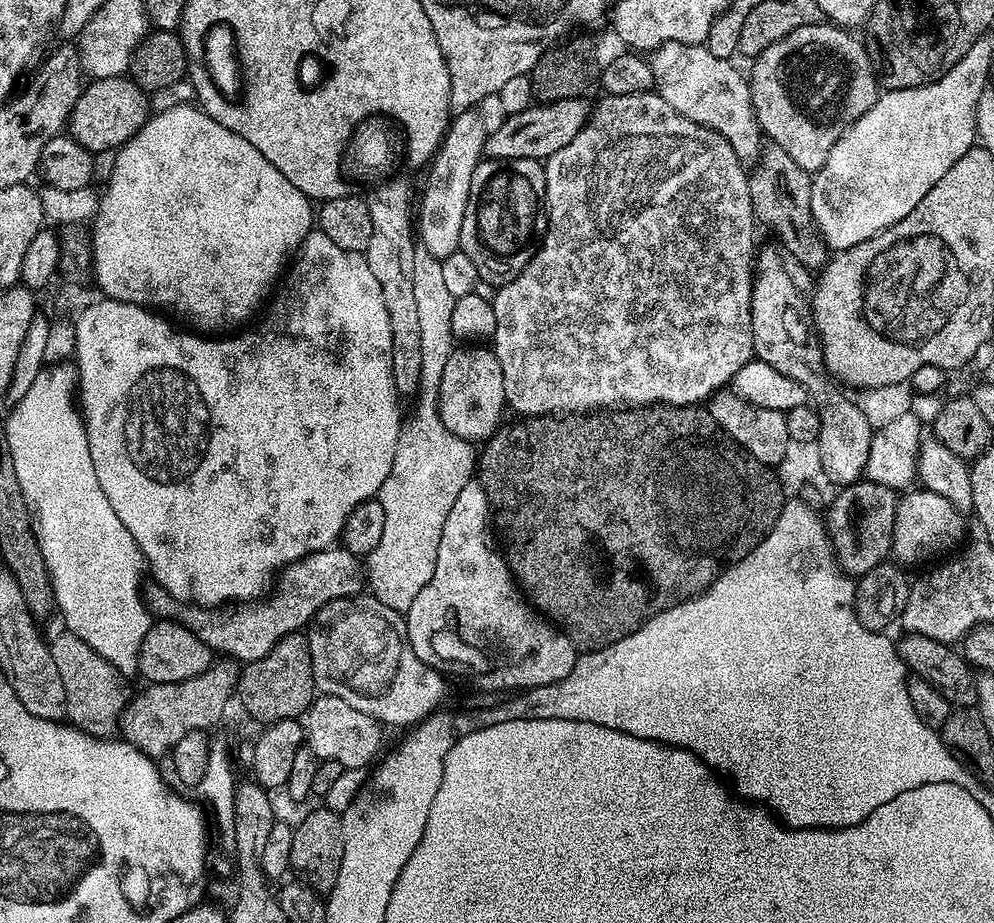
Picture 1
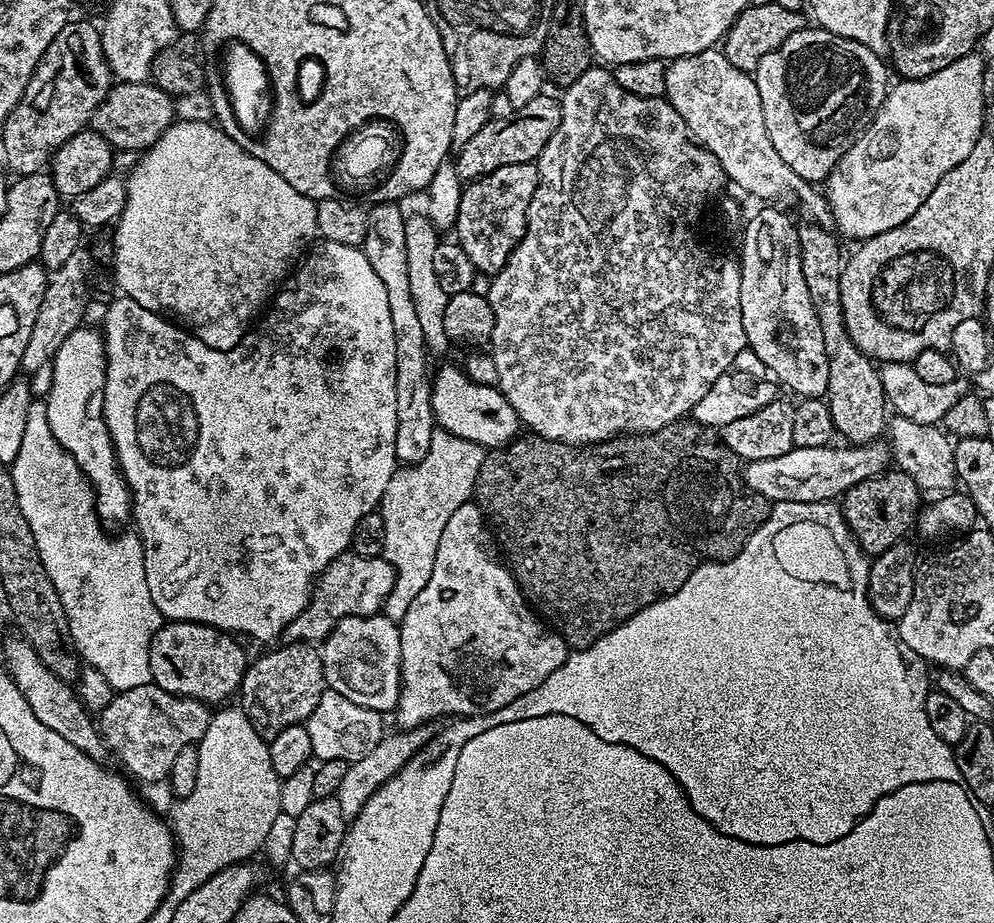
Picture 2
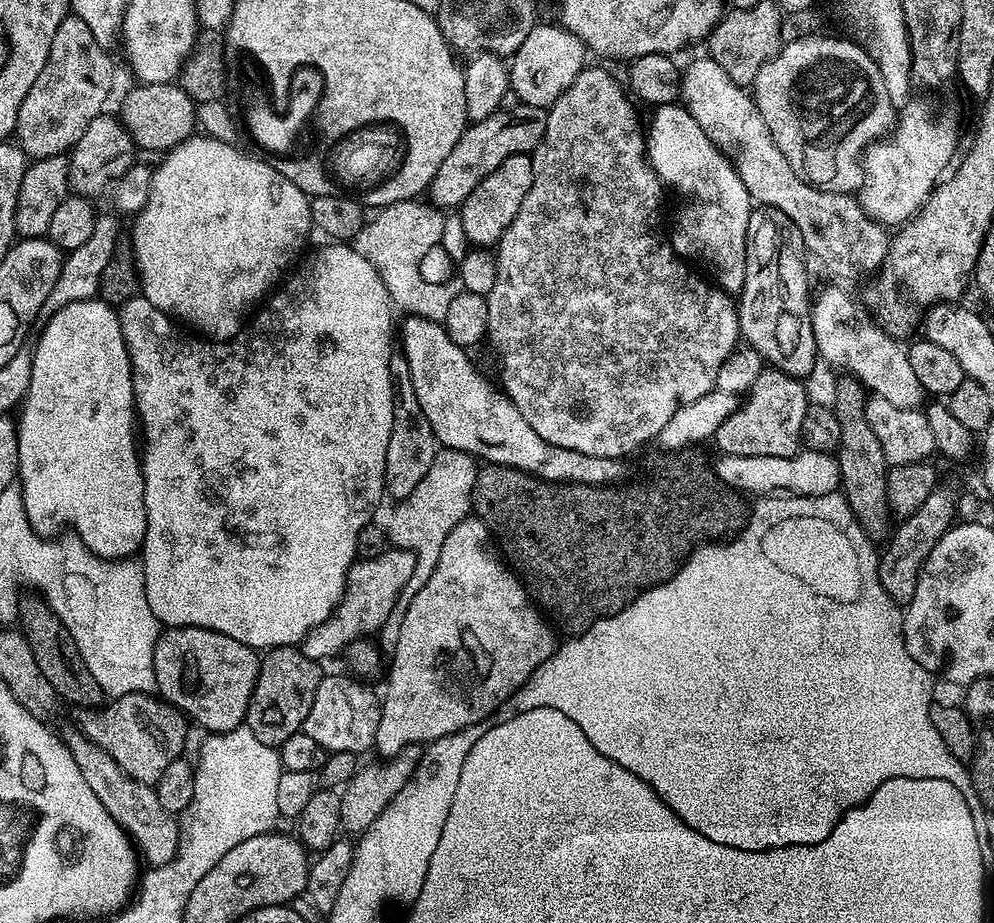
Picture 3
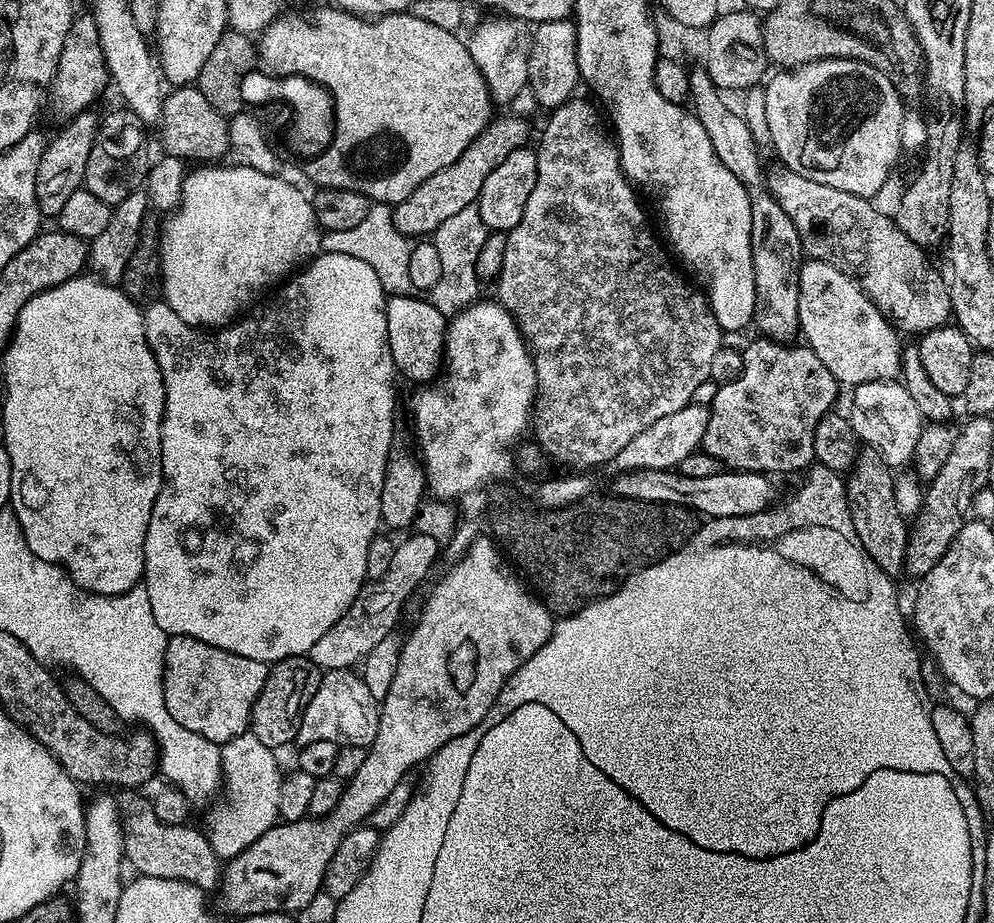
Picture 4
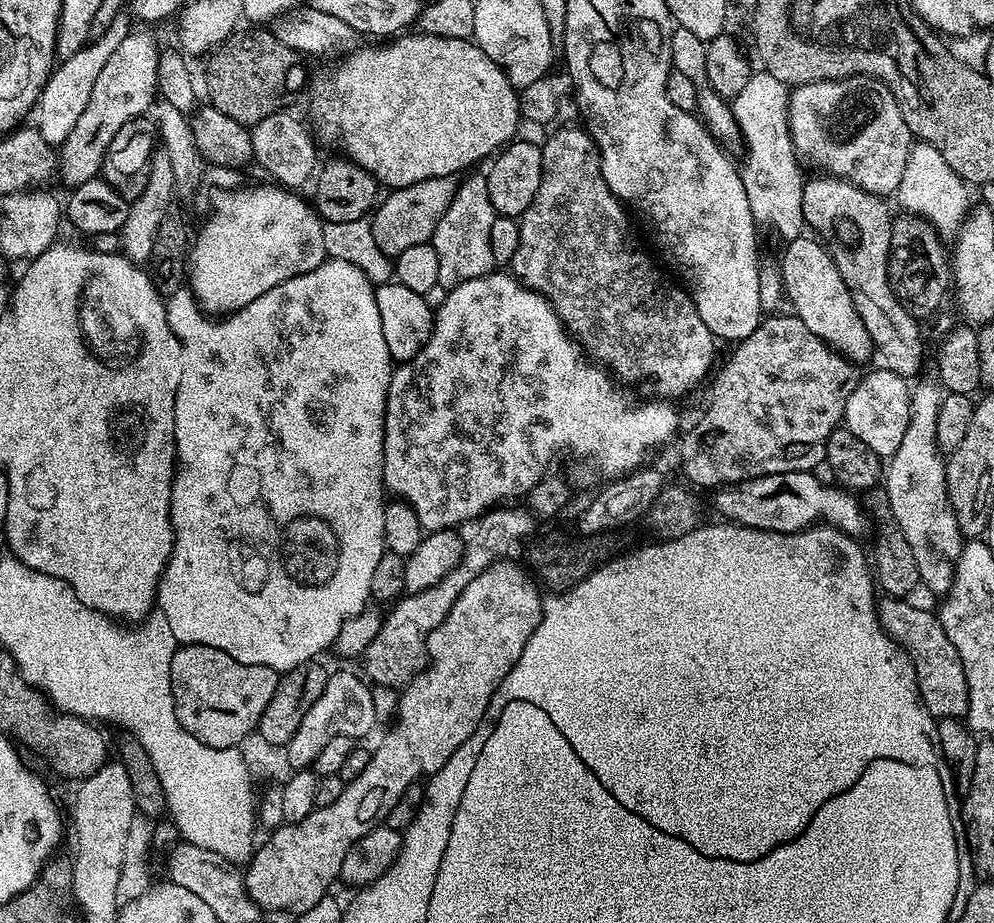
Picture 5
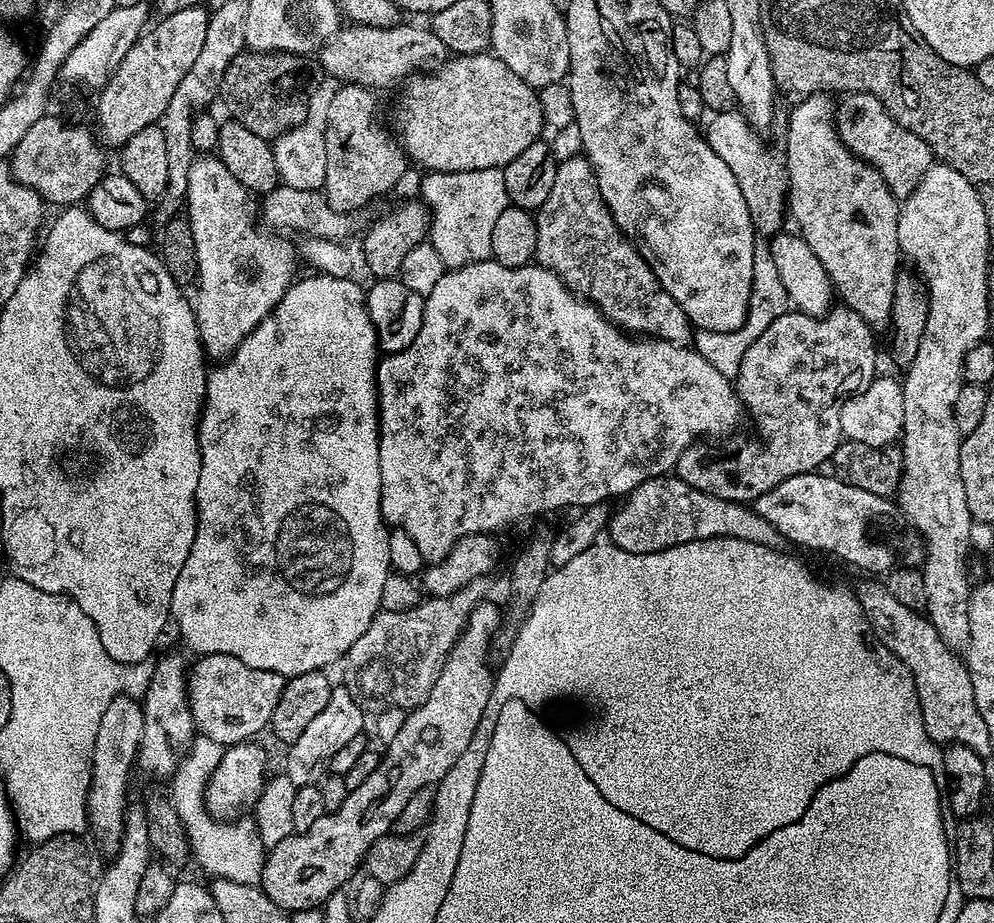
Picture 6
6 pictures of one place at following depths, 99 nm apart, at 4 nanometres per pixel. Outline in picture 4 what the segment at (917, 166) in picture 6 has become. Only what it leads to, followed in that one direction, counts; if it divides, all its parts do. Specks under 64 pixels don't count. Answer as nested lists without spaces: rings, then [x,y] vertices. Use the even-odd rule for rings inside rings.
[[[850,58],[815,60],[777,73],[772,81],[769,79],[763,85],[763,90],[770,148],[784,163],[781,165],[789,172],[802,174],[802,178],[810,178],[810,182],[822,182],[834,186],[834,190],[846,190],[846,194],[876,198],[896,159],[902,155],[900,139],[906,104],[899,88],[874,66]]]

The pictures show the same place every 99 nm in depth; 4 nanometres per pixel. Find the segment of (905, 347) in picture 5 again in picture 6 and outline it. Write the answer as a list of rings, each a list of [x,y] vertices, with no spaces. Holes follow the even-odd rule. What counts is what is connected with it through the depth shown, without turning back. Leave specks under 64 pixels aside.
[[[808,94],[788,116],[788,133],[784,136],[782,160],[787,165],[787,211],[796,223],[795,231],[810,246],[825,267],[835,295],[843,305],[854,310],[873,330],[887,329],[892,322],[894,282],[902,268],[898,246],[898,218],[901,201],[889,190],[882,174],[874,166],[860,160],[836,135],[834,104],[827,95]]]

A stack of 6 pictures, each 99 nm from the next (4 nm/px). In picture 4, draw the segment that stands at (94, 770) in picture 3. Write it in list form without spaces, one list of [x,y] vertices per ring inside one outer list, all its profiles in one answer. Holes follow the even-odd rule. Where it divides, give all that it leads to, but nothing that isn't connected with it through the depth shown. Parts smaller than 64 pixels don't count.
[[[132,798],[123,801],[121,824],[125,861],[132,864],[134,872],[154,878],[174,878],[190,881],[205,892],[219,887],[222,860],[210,846],[207,835],[190,824],[168,825],[156,816],[149,799]]]

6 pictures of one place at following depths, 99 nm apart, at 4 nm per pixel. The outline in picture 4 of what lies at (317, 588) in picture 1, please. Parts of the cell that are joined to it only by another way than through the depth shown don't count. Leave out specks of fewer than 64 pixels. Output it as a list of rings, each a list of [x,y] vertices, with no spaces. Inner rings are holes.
[[[416,532],[409,540],[399,541],[394,550],[394,562],[390,562],[390,570],[386,570],[386,574],[382,574],[382,578],[365,583],[364,587],[360,589],[358,598],[354,598],[350,610],[346,610],[346,614],[342,614],[342,618],[338,618],[338,622],[334,622],[334,626],[330,626],[330,630],[326,630],[326,634],[322,634],[322,638],[318,638],[318,642],[314,642],[314,646],[310,646],[310,650],[306,654],[308,659],[313,660],[322,670],[355,669],[367,658],[374,646],[381,642],[382,638],[397,631],[396,623],[399,622],[400,615],[404,612],[404,603],[415,594],[416,587],[427,578],[428,571],[436,564],[436,555],[439,552],[442,552],[441,541],[430,538],[430,534]]]

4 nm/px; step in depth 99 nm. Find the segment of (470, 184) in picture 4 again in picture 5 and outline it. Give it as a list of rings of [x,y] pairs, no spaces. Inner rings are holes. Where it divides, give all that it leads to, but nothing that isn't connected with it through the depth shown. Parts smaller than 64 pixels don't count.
[[[435,176],[422,182],[414,182],[405,188],[394,188],[387,193],[388,197],[381,199],[371,213],[374,240],[378,248],[390,257],[397,257],[400,252],[410,246],[431,241],[436,233],[438,222],[442,222],[442,214],[450,206],[458,184],[451,176]]]

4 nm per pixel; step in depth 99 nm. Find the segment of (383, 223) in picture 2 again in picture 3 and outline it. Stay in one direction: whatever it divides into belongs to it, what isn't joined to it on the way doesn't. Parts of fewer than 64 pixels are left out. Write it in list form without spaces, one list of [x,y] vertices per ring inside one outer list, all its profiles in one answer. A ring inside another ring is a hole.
[[[403,354],[393,355],[392,361],[390,362],[390,370],[392,371],[392,386],[396,389],[394,394],[394,426],[390,430],[390,446],[386,446],[386,470],[384,471],[384,491],[390,497],[393,496],[393,501],[399,502],[404,500],[410,494],[414,494],[414,490],[418,487],[418,482],[422,482],[422,478],[426,478],[426,474],[430,470],[430,466],[434,462],[438,451],[438,441],[434,430],[430,430],[430,422],[426,422],[426,414],[422,414],[422,406],[418,406],[418,394],[414,392],[414,382],[412,381],[410,374],[410,366],[406,362],[406,358]]]

